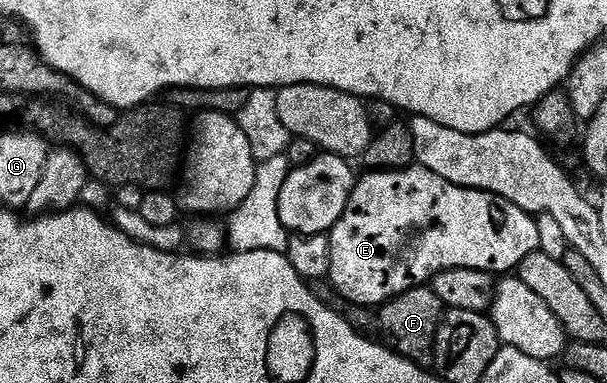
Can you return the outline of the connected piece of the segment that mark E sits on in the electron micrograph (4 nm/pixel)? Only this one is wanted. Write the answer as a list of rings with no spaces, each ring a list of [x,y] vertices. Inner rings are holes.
[[[413,164],[406,169],[371,169],[366,175],[359,177],[354,183],[354,191],[340,216],[340,220],[328,232],[330,239],[330,276],[329,281],[335,290],[348,300],[352,300],[361,306],[371,308],[381,307],[387,302],[391,302],[396,295],[408,292],[420,284],[431,281],[435,274],[442,273],[448,269],[478,269],[493,275],[502,276],[507,272],[517,271],[518,266],[526,259],[533,250],[539,249],[540,237],[537,232],[535,215],[526,214],[516,204],[504,200],[495,194],[489,194],[483,190],[469,190],[463,186],[452,184],[444,180],[444,176],[436,176],[436,172],[428,172],[423,166]]]

